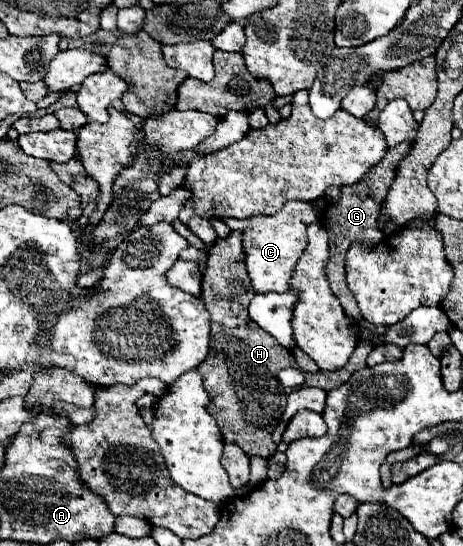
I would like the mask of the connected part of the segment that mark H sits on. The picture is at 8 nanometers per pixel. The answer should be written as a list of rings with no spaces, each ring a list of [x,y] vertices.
[[[231,232],[209,248],[203,272],[203,304],[211,314],[211,342],[209,356],[197,370],[203,374],[205,390],[211,396],[209,412],[217,418],[225,442],[237,444],[249,458],[261,456],[269,460],[277,452],[271,434],[279,424],[287,396],[291,394],[289,388],[281,386],[277,372],[295,368],[297,364],[291,350],[285,350],[271,334],[249,318],[247,308],[253,296],[255,292],[245,268],[243,234]]]

